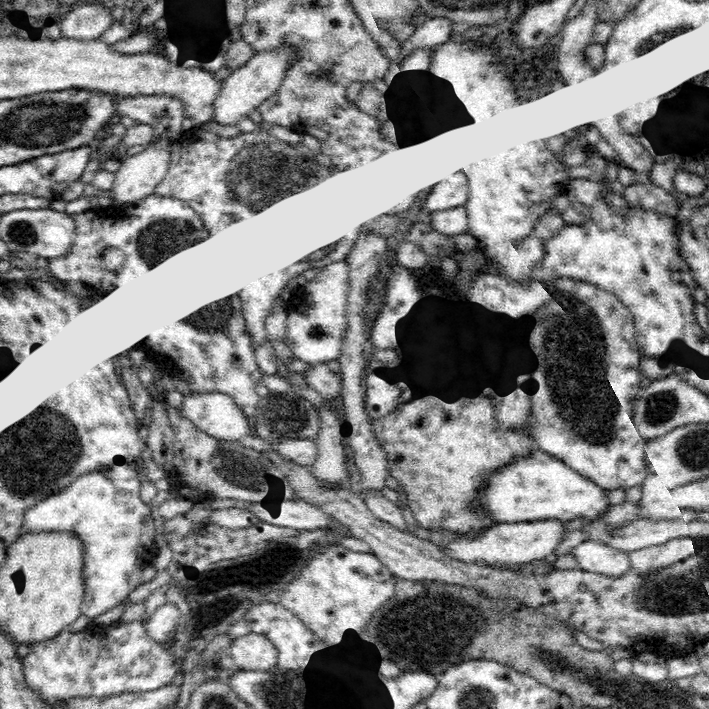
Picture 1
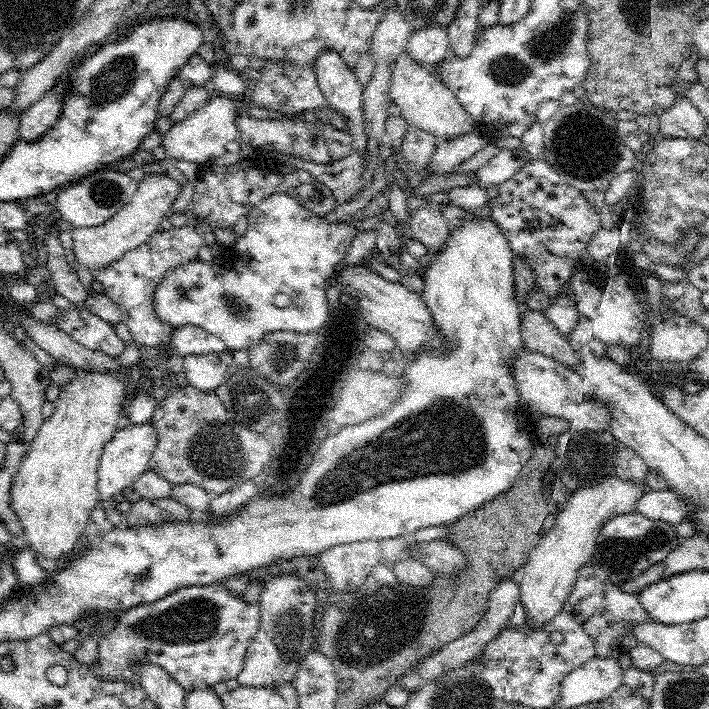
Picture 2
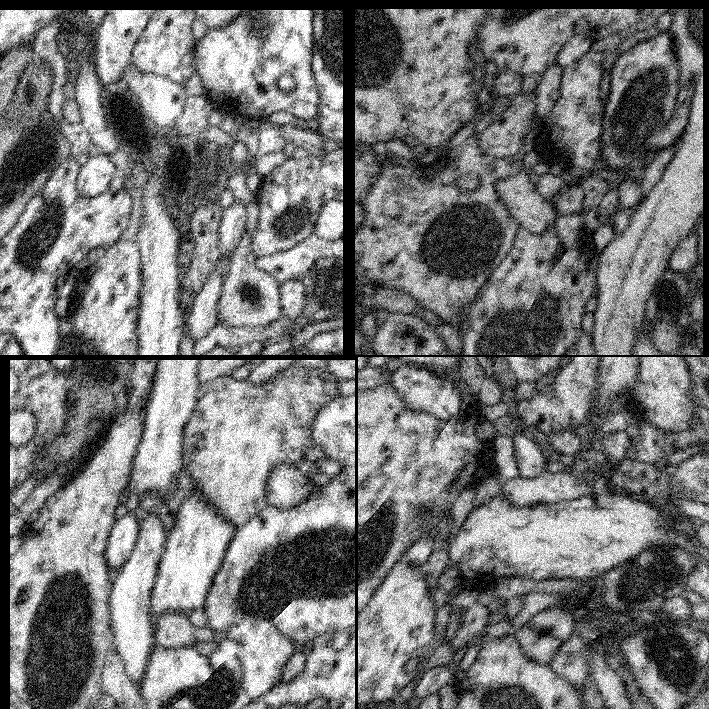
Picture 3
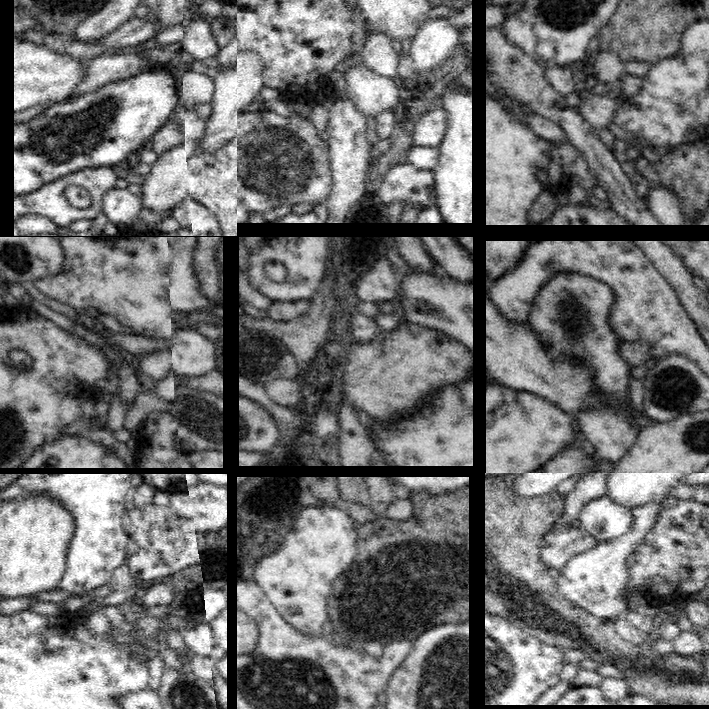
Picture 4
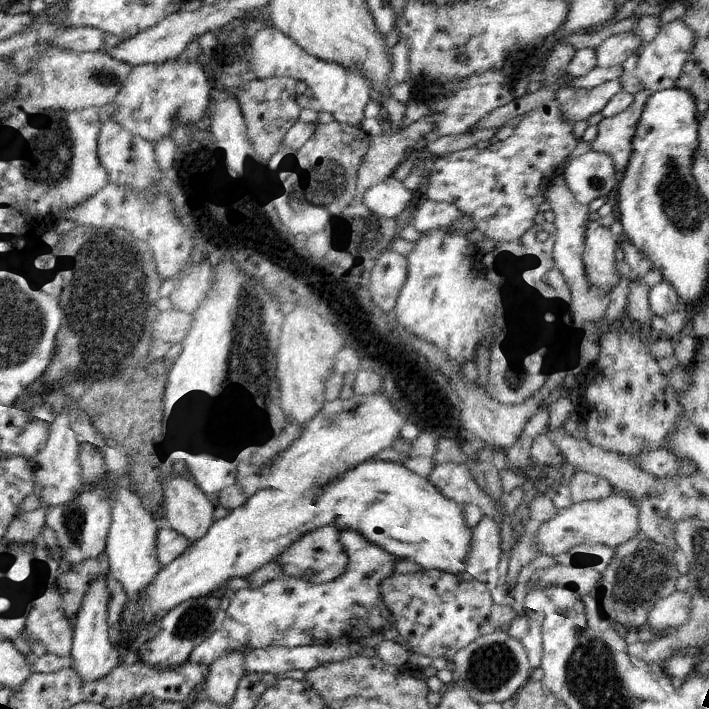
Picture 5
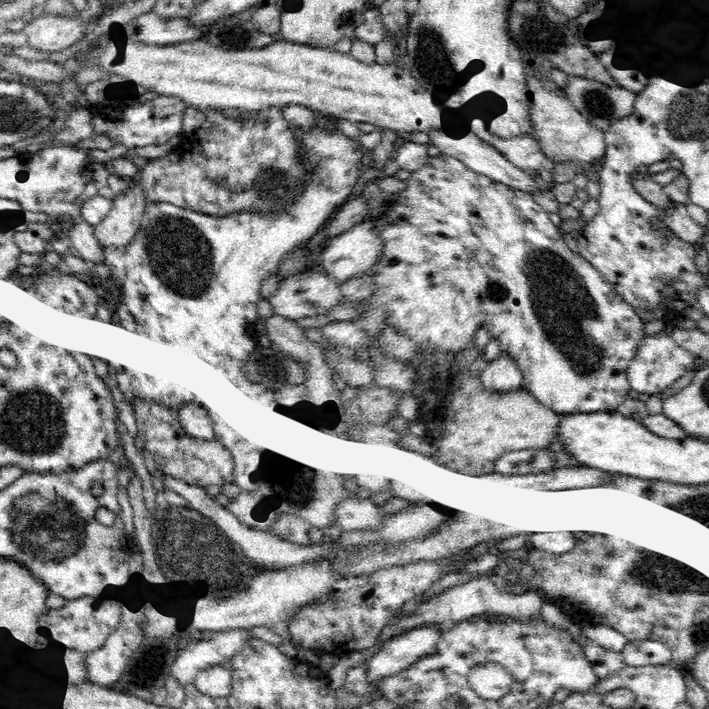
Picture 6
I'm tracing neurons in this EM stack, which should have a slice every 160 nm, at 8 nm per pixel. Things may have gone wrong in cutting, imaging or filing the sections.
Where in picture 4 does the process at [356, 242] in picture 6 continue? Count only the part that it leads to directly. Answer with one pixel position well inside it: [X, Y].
[379, 285]

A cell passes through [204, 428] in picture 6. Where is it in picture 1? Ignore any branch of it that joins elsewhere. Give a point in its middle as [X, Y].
[216, 415]

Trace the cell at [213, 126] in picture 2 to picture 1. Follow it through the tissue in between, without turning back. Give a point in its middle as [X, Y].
[140, 174]

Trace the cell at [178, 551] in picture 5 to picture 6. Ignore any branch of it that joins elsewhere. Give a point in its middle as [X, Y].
[477, 245]

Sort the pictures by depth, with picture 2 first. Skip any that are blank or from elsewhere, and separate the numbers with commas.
2, 5, 4, 1, 3, 6

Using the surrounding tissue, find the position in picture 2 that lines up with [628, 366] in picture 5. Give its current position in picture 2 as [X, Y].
[257, 89]

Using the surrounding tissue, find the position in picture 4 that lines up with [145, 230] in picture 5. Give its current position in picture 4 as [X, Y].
[315, 583]

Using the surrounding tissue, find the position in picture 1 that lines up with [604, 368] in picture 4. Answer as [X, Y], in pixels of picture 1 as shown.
[614, 420]

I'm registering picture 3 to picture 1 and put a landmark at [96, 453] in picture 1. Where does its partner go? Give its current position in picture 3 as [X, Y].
[337, 91]

